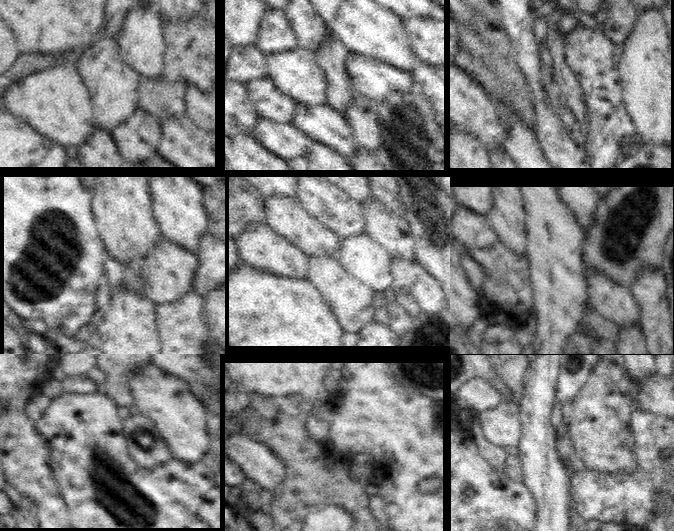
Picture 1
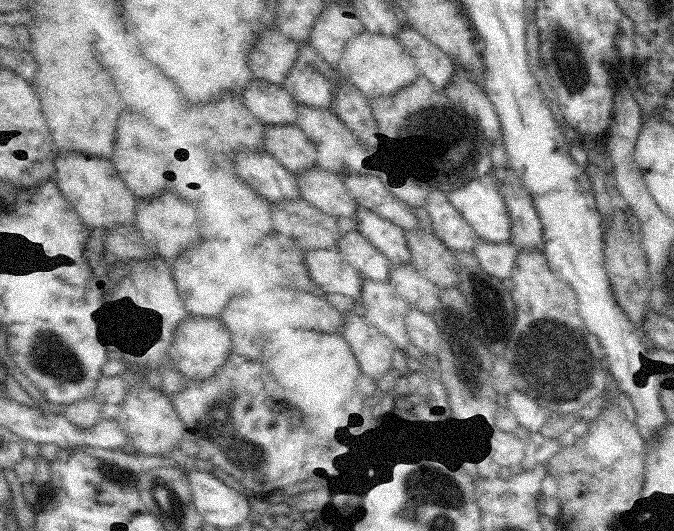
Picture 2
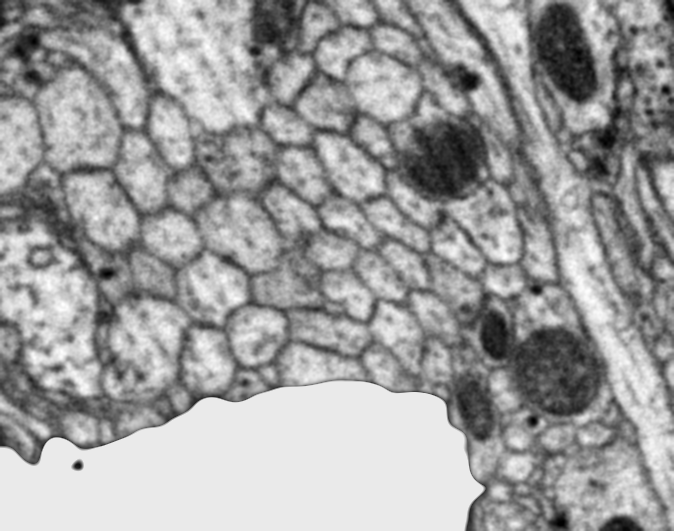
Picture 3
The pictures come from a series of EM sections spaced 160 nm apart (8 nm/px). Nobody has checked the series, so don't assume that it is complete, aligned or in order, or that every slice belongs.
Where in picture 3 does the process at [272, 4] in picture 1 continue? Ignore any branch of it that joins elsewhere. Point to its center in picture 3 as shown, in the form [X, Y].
[317, 21]

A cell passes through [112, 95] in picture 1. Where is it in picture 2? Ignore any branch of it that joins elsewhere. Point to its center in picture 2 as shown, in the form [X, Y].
[142, 158]

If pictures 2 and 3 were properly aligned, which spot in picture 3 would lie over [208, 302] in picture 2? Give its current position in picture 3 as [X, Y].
[203, 295]

